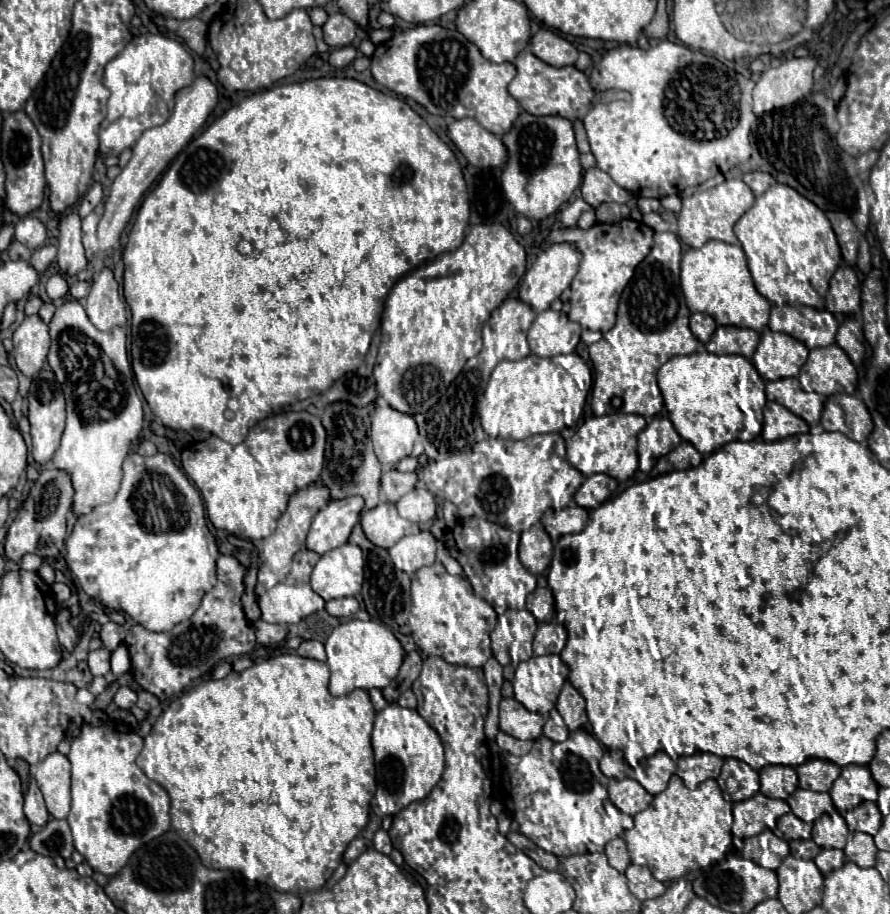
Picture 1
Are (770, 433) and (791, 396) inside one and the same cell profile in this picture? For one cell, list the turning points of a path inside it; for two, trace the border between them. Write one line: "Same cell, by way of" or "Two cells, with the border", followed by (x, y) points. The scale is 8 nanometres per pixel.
Two cells, with the border (768, 400), (774, 401), (774, 404), (783, 405), (783, 407), (790, 409), (795, 415), (802, 417), (807, 421), (812, 430)

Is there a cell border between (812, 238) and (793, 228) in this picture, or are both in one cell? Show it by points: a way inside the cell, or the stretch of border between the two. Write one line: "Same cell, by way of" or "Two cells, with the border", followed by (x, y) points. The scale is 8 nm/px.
Same cell, by way of (803, 230)

